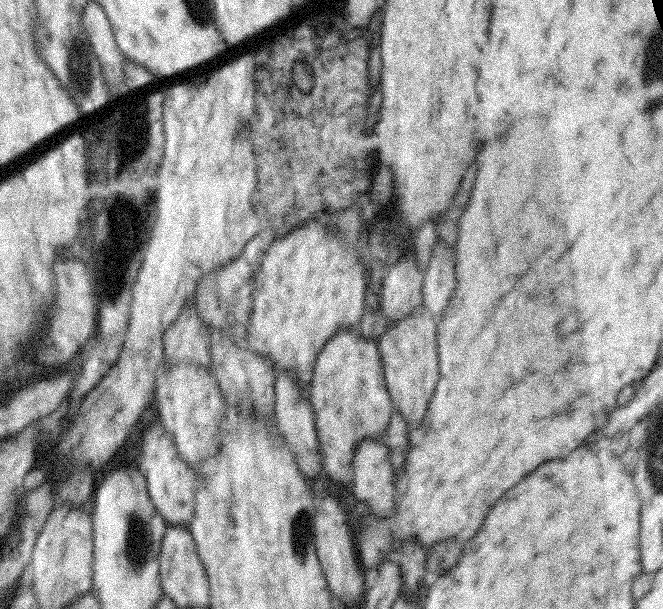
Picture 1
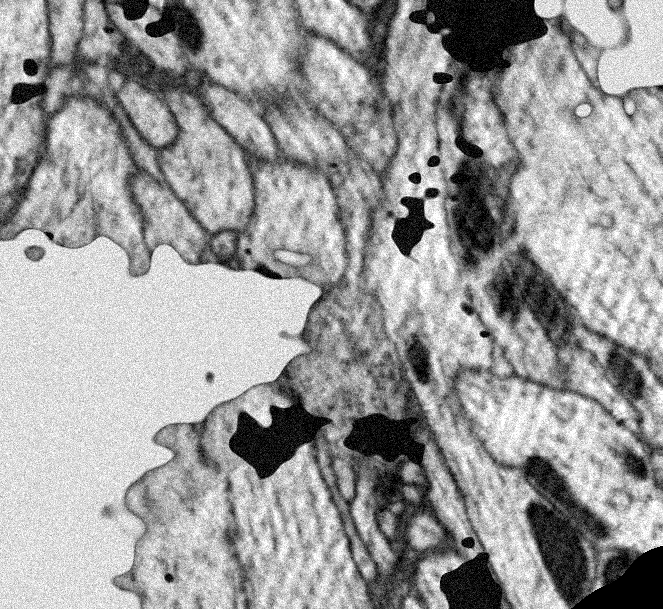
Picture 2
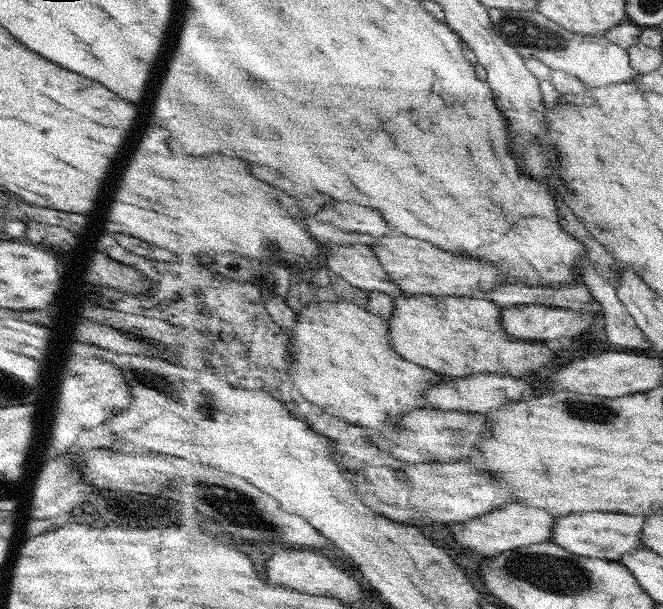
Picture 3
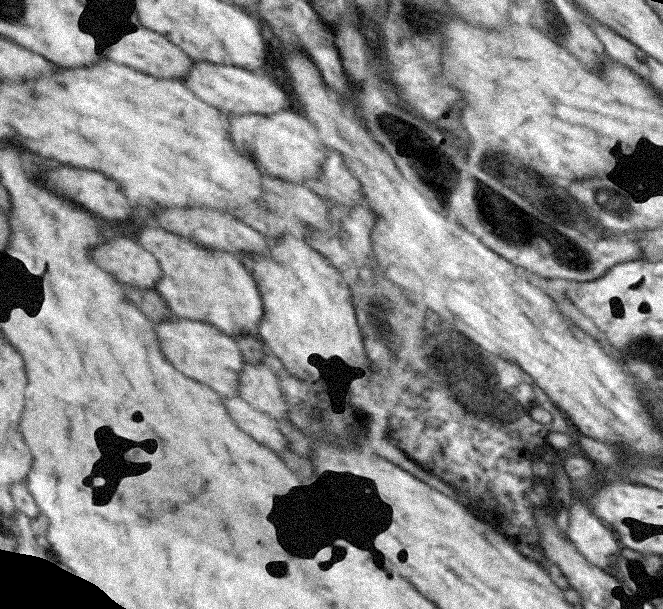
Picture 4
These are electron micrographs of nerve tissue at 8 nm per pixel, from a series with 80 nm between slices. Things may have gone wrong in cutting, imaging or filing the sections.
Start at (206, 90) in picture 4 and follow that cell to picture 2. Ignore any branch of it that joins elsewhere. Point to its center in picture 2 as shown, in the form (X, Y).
(322, 9)

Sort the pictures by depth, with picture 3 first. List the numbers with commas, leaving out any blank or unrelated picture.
3, 2, 1, 4

